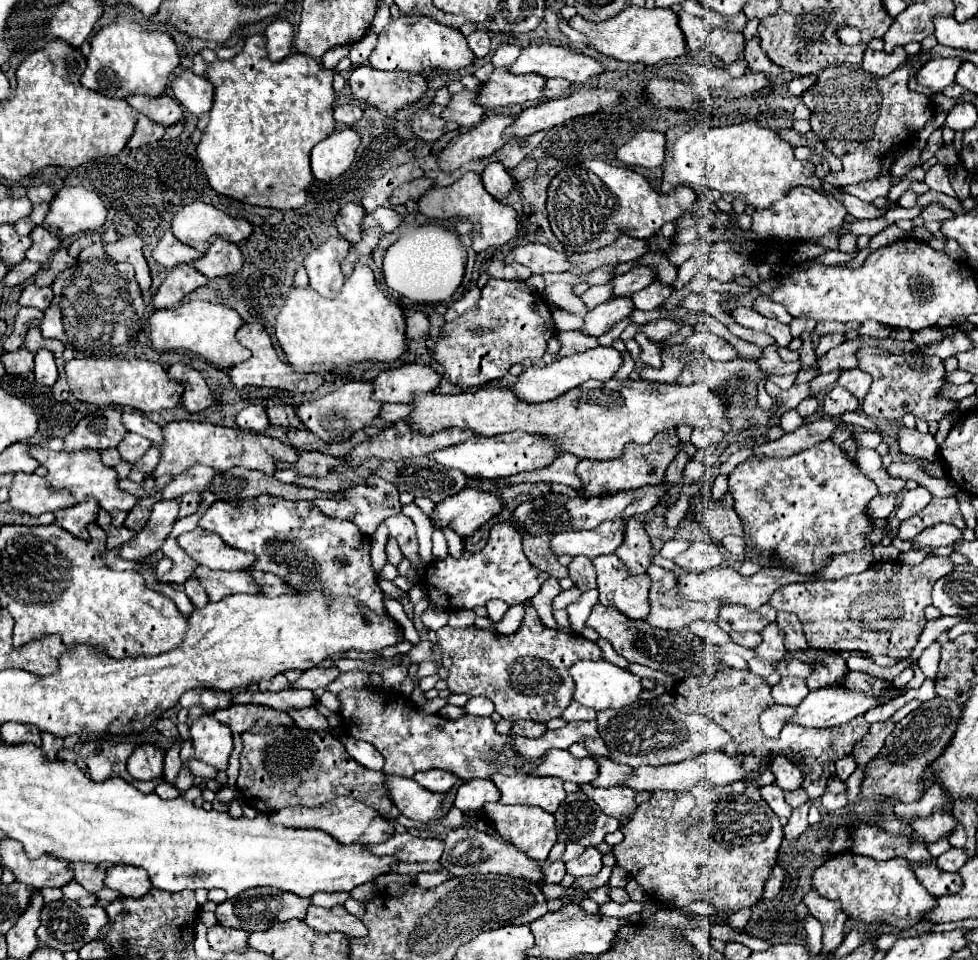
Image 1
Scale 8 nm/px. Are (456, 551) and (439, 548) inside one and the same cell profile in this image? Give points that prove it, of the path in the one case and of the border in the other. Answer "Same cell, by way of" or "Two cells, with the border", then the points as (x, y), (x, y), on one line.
Two cells, with the border (442, 530), (447, 541), (449, 556)

